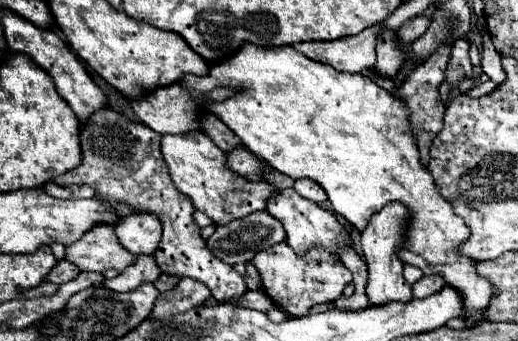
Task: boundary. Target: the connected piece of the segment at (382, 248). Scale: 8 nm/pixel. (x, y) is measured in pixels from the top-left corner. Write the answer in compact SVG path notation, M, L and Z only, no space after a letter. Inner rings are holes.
M389 203L383 211L371 217L367 229L361 235L361 247L363 247L363 255L369 269L365 293L367 293L369 305L373 307L387 305L391 301L409 303L413 299L411 285L403 279L403 263L395 257L395 251L405 243L403 239L405 229L407 229L407 207L401 207L401 203Z

